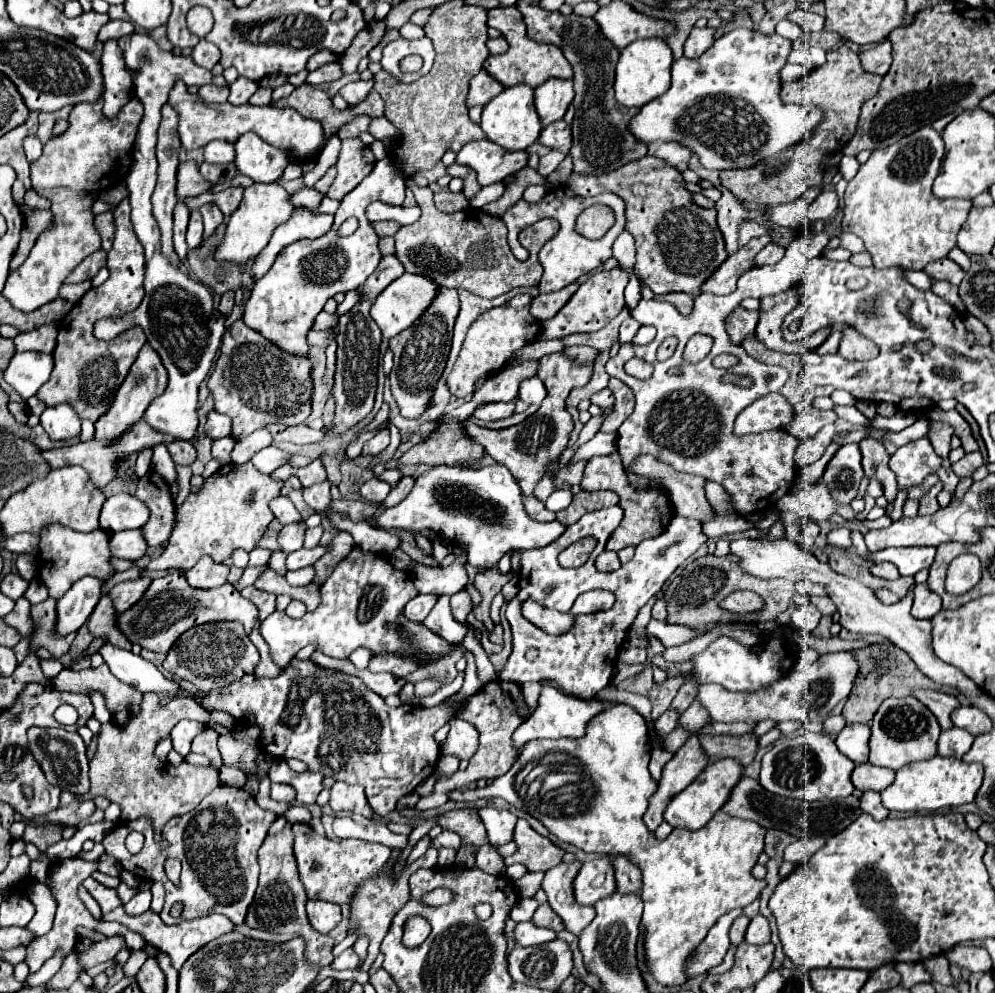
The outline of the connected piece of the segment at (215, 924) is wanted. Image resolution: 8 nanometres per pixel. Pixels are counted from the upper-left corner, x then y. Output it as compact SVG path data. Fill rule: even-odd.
M123 906L111 910L109 914L103 914L103 918L127 926L129 930L141 934L141 938L143 938L147 944L155 946L155 948L161 950L161 952L167 952L169 958L171 958L173 968L177 968L177 970L179 970L179 968L183 966L183 962L185 962L193 952L197 952L201 946L205 946L207 942L211 942L215 936L221 936L221 934L231 932L231 930L235 928L231 920L227 920L225 916L219 916L219 914L211 914L211 916L205 916L205 918L195 918L195 920L189 920L189 922L181 922L181 924L171 924L171 926L169 926L169 924L165 924L165 922L159 918L159 914L155 914L155 912L151 912L151 910L143 912L141 916L129 916L129 914L123 910Z

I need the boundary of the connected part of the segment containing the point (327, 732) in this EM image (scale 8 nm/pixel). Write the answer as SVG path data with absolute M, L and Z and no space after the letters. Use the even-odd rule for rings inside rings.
M291 660L291 664L277 678L259 680L255 676L243 676L239 682L233 682L223 690L199 694L197 698L207 710L215 708L233 714L239 724L243 724L243 714L255 714L255 724L263 728L261 748L275 758L297 758L307 764L309 772L323 772L323 776L343 782L361 782L367 802L377 816L387 816L393 812L401 796L411 794L419 782L433 774L439 760L435 732L457 718L467 702L467 698L457 702L447 698L431 708L411 704L389 708L383 698L371 692L359 678L319 668L311 660Z

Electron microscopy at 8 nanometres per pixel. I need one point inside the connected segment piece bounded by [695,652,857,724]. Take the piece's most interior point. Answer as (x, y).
(829, 680)

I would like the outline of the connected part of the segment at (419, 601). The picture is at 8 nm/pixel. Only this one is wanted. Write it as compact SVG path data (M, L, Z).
M419 594L417 598L411 600L411 604L405 606L405 616L409 620L415 620L415 622L423 622L427 618L427 612L431 612L431 604L435 604L435 596L431 594Z

